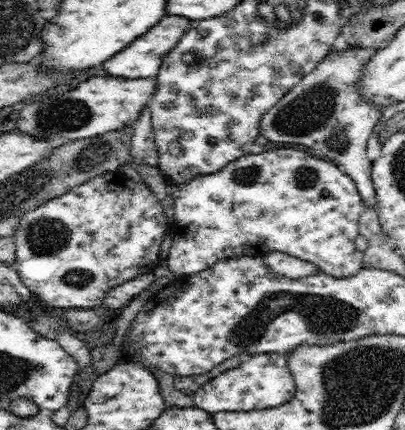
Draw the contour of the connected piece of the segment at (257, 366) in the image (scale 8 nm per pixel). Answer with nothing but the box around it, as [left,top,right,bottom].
[193,353,295,414]

